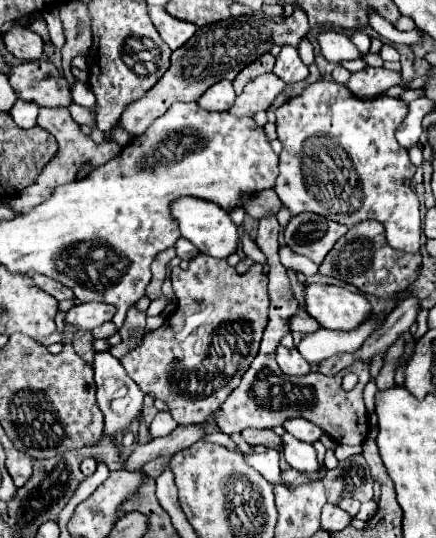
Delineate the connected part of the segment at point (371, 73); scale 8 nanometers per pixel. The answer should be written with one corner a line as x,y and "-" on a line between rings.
367,67
363,71
351,73
347,87
353,95
357,95
359,99
365,99
365,97
383,95
387,89
391,89
399,83
401,83
401,73
389,71
385,67
379,67
379,69

